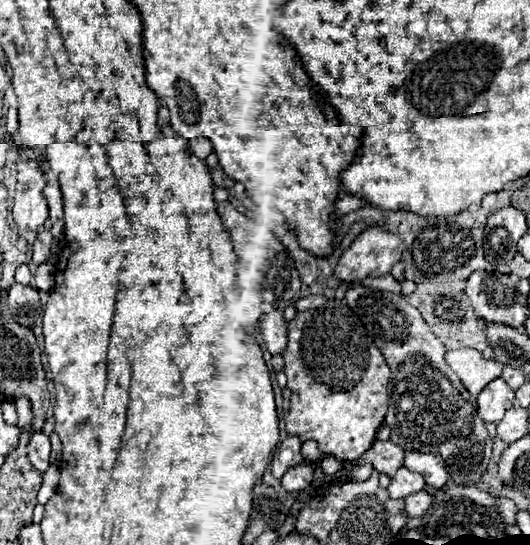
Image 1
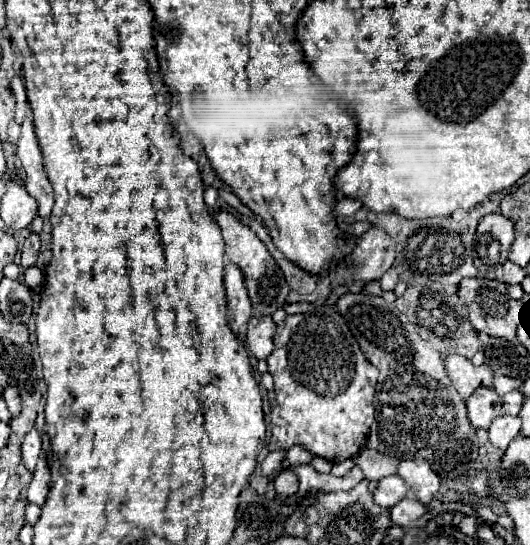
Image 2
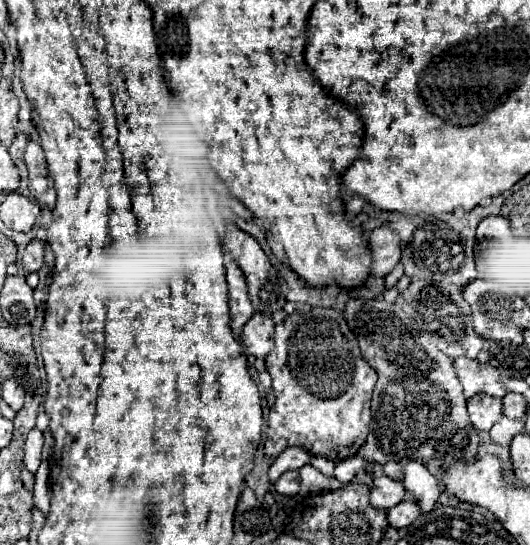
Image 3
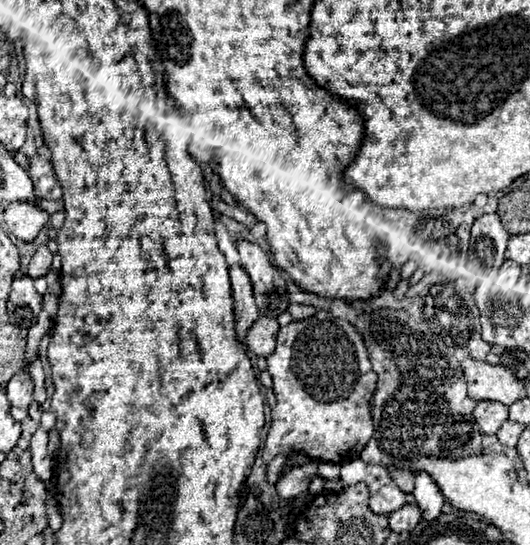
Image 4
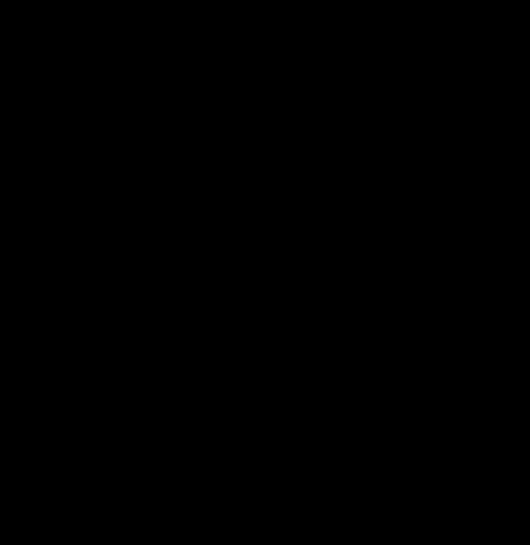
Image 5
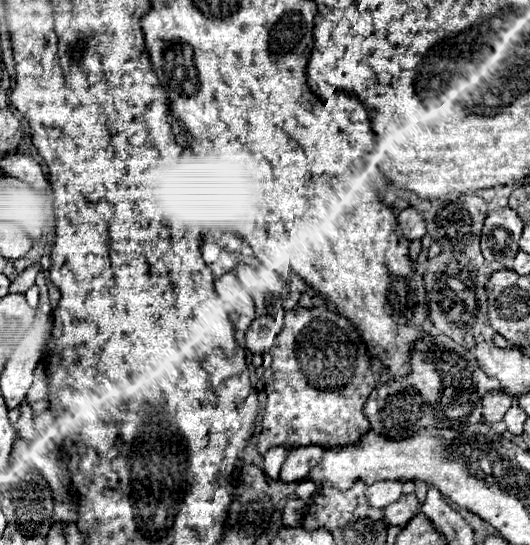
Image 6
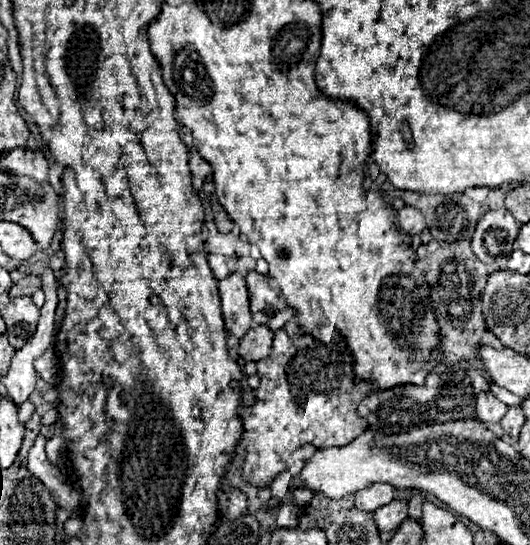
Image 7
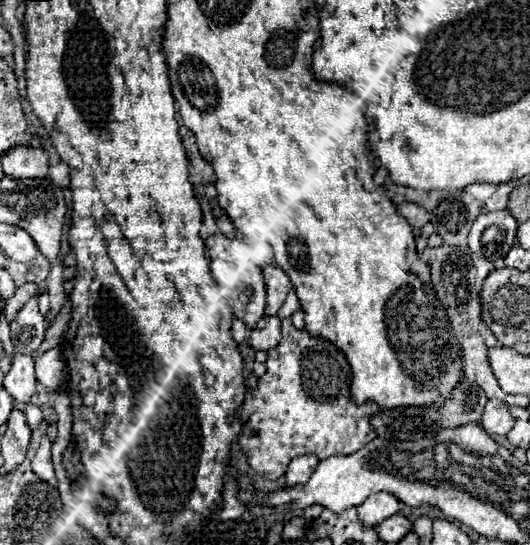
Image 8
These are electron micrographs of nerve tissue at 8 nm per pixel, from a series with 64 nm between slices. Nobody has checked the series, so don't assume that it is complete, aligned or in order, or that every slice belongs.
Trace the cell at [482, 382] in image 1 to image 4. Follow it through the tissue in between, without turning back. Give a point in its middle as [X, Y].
[486, 382]

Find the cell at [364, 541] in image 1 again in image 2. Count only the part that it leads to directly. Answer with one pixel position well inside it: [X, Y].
[346, 528]

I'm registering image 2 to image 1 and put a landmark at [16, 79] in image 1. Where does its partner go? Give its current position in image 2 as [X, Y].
[28, 74]

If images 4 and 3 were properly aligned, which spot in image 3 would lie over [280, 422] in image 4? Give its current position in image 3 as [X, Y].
[276, 420]

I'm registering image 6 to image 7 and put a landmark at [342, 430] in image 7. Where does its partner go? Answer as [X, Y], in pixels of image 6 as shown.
[348, 429]

